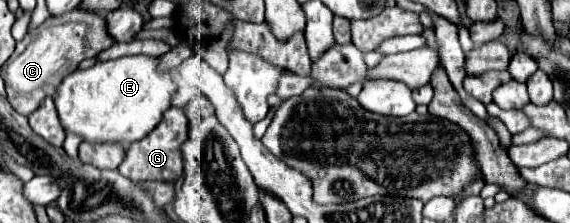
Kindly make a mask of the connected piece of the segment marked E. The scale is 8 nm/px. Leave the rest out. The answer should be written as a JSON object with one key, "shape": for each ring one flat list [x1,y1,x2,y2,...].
{"shape":[[123,56,117,60,97,62,87,70,75,70,57,88,55,106,65,130,83,136,87,142,137,142,145,138,163,118,163,112,171,108,171,100,177,92,173,72,159,70,161,58,155,56]]}

